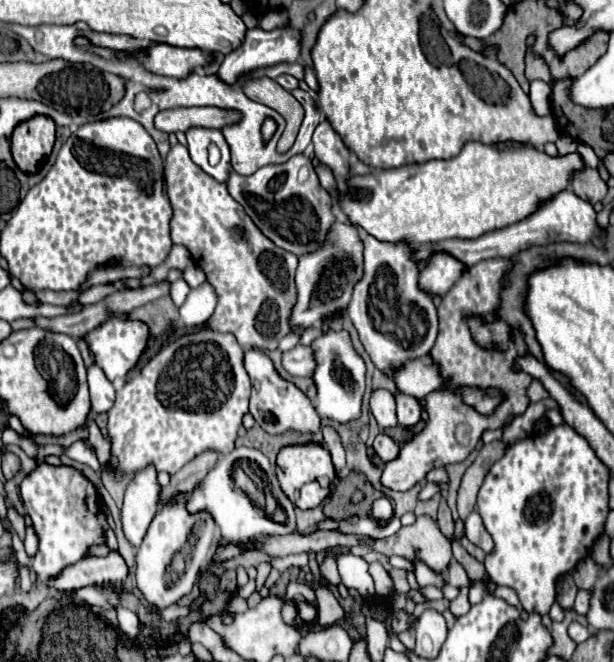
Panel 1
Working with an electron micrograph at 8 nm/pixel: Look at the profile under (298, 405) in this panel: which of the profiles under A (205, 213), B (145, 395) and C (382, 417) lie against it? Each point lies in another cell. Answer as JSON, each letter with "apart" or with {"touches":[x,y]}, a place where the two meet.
{"A":{"touches":[255,348]},"B":{"touches":[249,380]},"C":"apart"}

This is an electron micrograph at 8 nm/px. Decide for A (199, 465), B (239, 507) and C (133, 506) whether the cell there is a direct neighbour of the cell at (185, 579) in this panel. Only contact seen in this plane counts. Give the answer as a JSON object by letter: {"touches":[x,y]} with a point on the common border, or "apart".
{"A":{"touches":[175,494]},"B":{"touches":[202,510]},"C":{"touches":[148,526]}}

